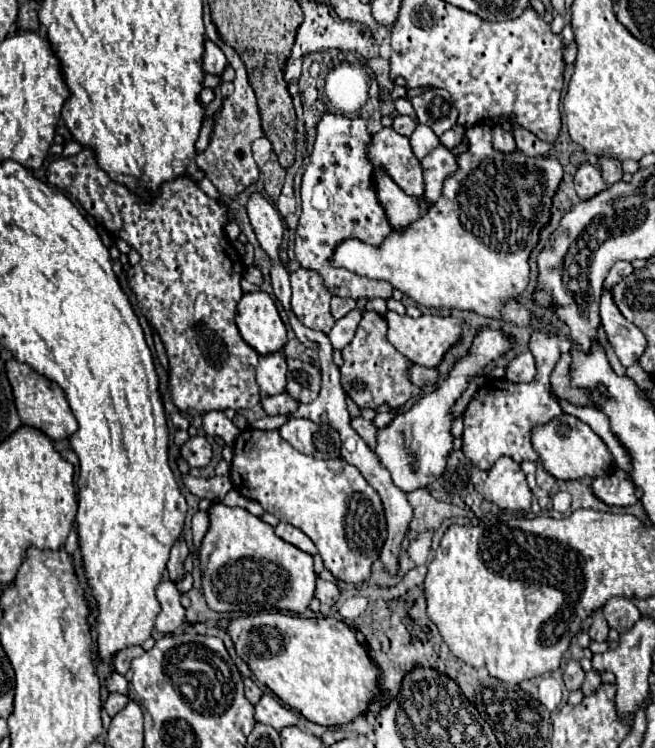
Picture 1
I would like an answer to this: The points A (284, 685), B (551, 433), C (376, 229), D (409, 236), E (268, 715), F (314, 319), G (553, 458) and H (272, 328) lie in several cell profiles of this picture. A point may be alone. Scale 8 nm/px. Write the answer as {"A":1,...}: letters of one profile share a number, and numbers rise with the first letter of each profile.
{"A":1,"B":2,"C":3,"D":4,"E":5,"F":6,"G":2,"H":7}

